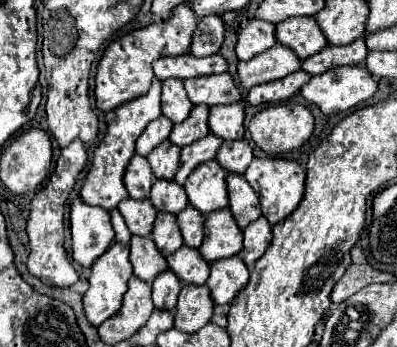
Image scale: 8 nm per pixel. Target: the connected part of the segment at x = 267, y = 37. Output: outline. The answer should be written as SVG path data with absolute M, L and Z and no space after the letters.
M251 19L249 25L239 33L235 51L237 51L239 61L247 61L247 59L253 59L255 55L267 51L275 43L277 43L275 25L263 23L261 19Z

